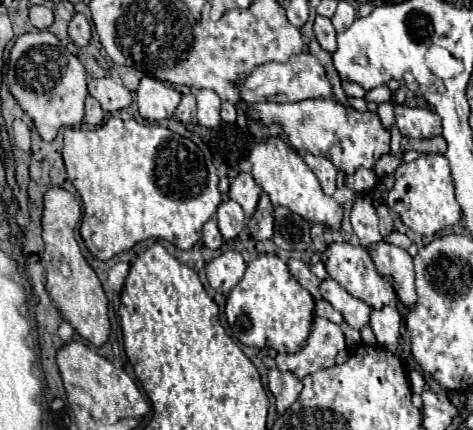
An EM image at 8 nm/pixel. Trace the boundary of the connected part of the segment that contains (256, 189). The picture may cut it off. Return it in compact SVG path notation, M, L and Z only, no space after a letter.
M240 172L232 184L230 184L230 198L236 200L244 214L246 214L246 220L252 218L252 212L256 210L256 204L258 204L258 198L260 198L260 192L262 188L252 180L252 174L250 172Z

